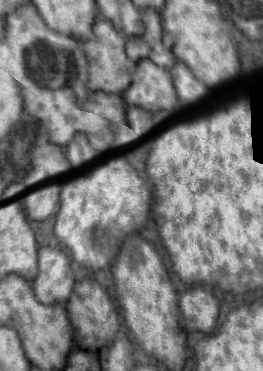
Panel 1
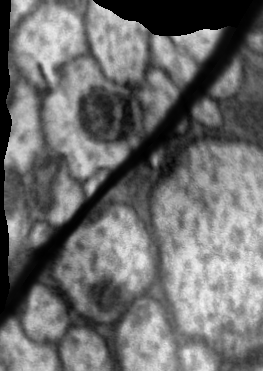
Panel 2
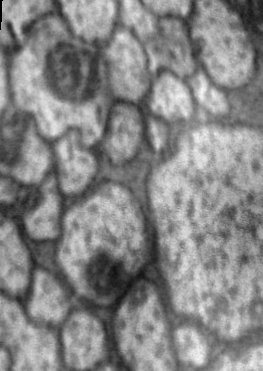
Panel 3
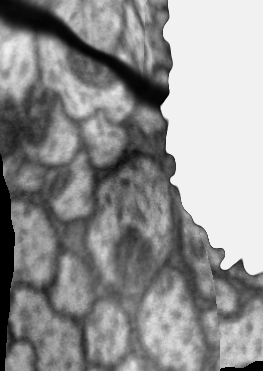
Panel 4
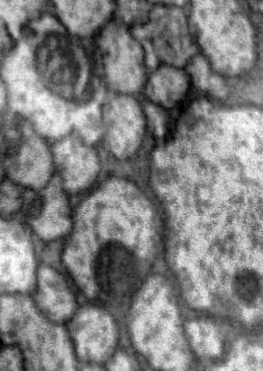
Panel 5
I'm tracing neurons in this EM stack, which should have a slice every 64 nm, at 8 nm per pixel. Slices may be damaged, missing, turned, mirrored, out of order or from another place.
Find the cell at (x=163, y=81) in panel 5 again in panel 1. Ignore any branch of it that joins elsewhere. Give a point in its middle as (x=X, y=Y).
(x=152, y=90)

